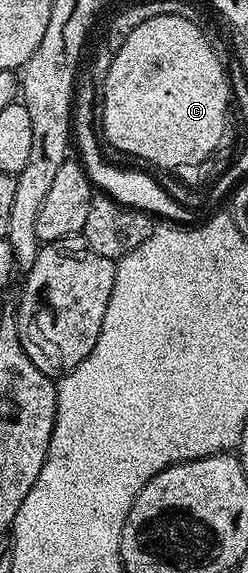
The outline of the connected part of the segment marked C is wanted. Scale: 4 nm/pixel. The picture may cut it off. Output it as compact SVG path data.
M153 16L153 20L145 20L141 28L133 28L125 44L110 55L111 67L103 84L101 80L101 134L105 141L131 154L132 159L144 158L155 166L195 166L205 161L223 138L227 102L229 106L229 74L219 63L211 41L201 26L181 16Z

